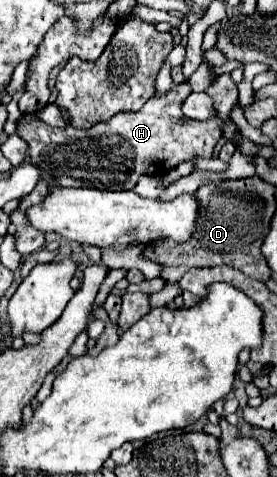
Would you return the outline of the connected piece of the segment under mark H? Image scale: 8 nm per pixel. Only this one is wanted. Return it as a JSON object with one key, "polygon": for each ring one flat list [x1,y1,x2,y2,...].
{"polygon":[[228,73,219,75,209,86,208,95,213,99,216,108,216,117,212,121,192,121,184,117,180,111,182,101,188,97,188,85,186,81,180,85,174,85,166,95,162,97,152,97,148,103,136,111,136,113,116,113,110,121,106,123,96,123,90,129,76,129,76,127,50,127,46,123,40,123,36,115,22,115,16,123,18,135,28,143,30,147,30,157,32,163,44,169,46,177,54,177,58,185,64,187,66,179,76,179,82,181,88,187,94,189,134,189,138,183,140,175,154,175,154,173,168,173,170,169,178,167,182,161,188,161,196,155,200,157,210,157,214,145,220,141,220,119,228,119,230,107,238,99,238,87,232,81]]}

